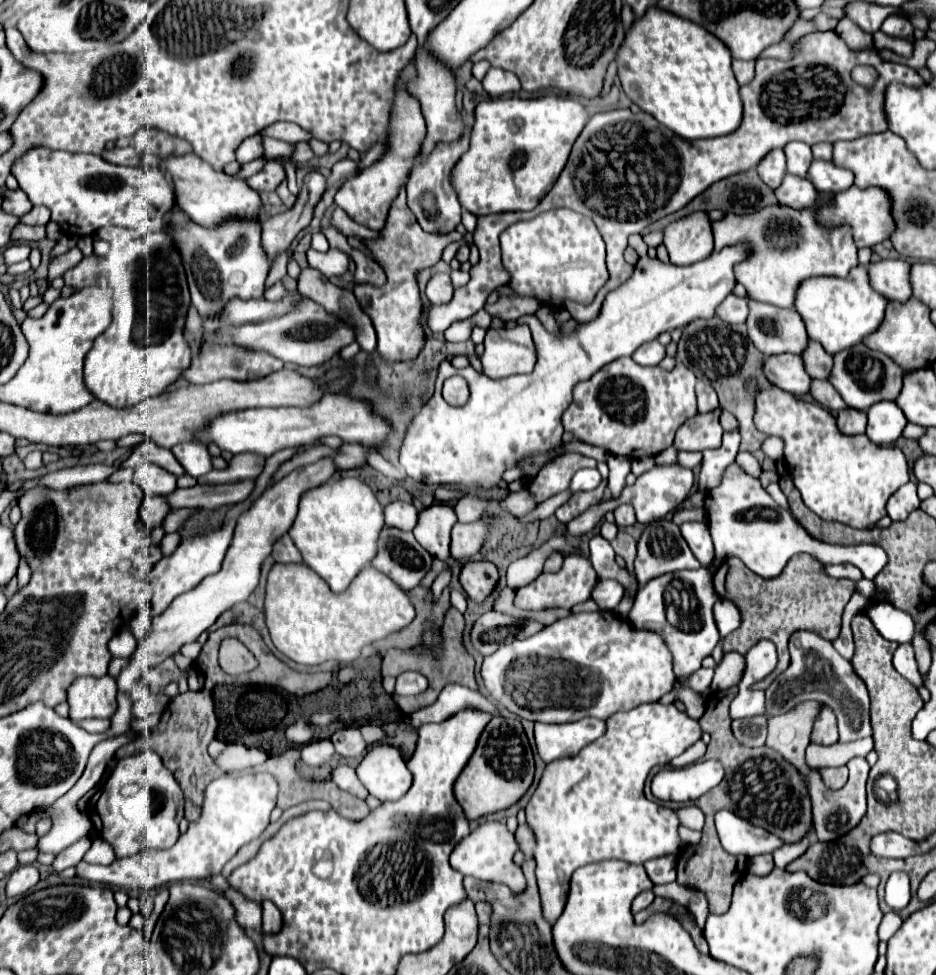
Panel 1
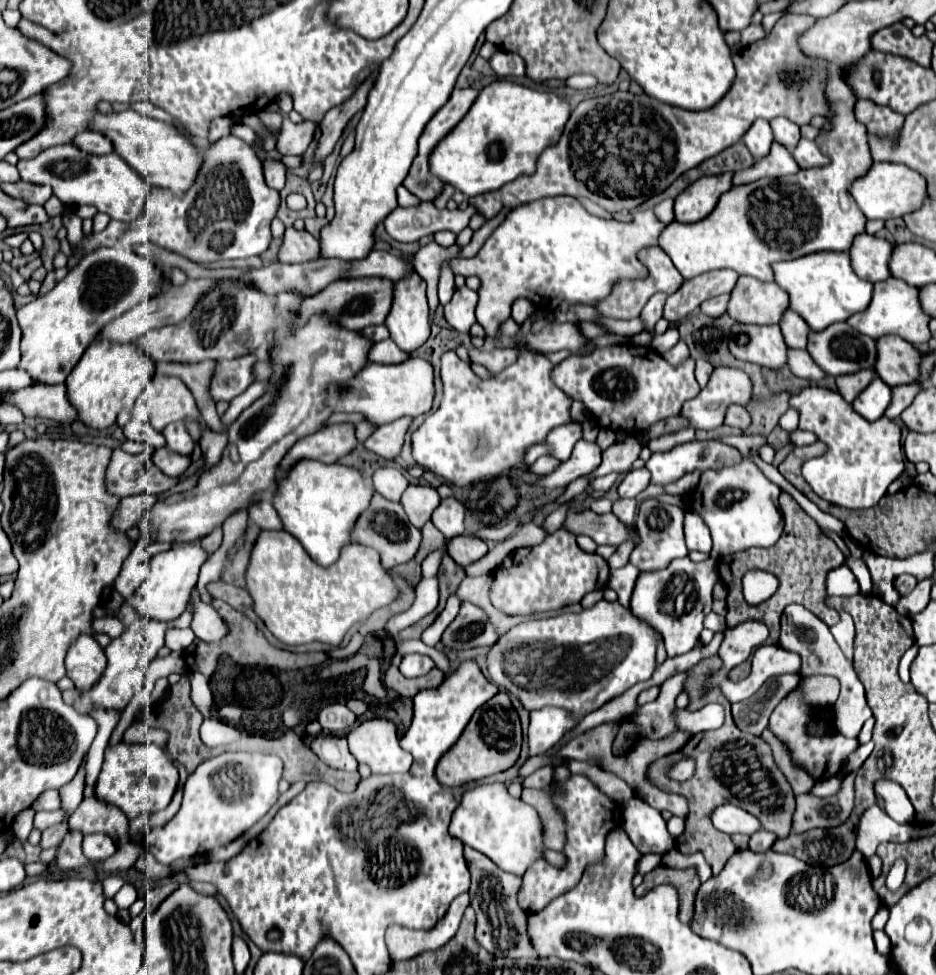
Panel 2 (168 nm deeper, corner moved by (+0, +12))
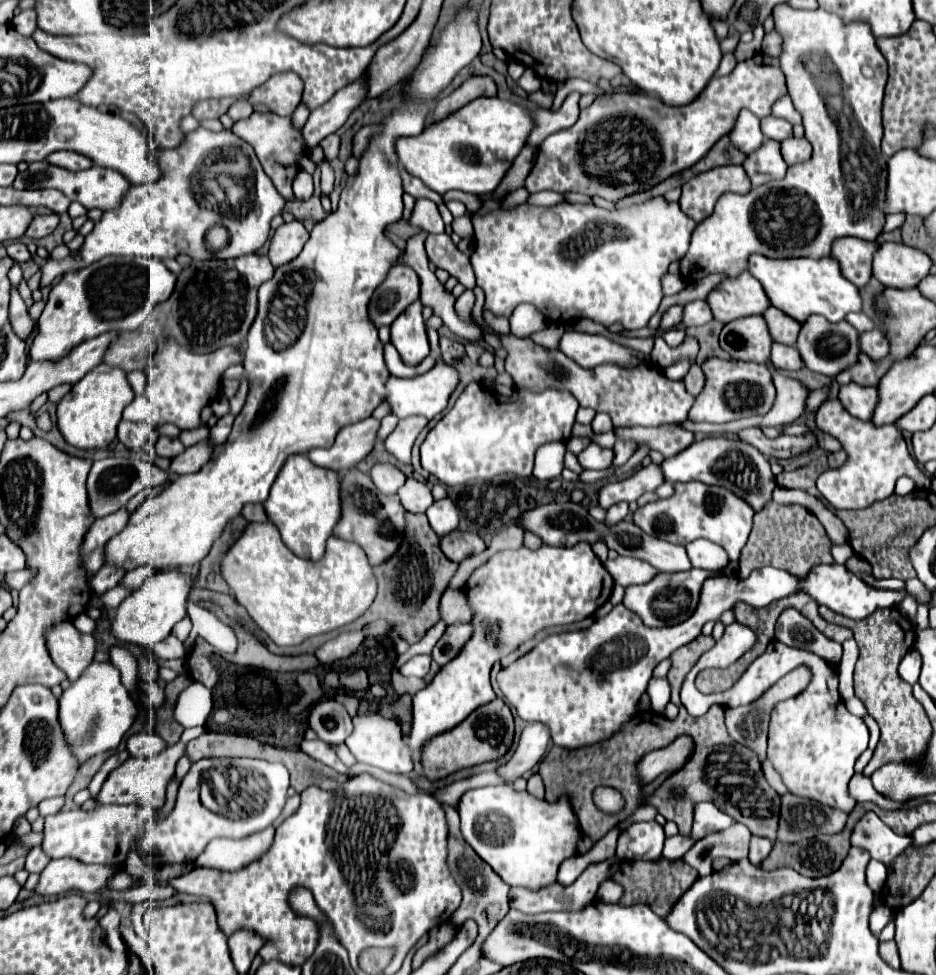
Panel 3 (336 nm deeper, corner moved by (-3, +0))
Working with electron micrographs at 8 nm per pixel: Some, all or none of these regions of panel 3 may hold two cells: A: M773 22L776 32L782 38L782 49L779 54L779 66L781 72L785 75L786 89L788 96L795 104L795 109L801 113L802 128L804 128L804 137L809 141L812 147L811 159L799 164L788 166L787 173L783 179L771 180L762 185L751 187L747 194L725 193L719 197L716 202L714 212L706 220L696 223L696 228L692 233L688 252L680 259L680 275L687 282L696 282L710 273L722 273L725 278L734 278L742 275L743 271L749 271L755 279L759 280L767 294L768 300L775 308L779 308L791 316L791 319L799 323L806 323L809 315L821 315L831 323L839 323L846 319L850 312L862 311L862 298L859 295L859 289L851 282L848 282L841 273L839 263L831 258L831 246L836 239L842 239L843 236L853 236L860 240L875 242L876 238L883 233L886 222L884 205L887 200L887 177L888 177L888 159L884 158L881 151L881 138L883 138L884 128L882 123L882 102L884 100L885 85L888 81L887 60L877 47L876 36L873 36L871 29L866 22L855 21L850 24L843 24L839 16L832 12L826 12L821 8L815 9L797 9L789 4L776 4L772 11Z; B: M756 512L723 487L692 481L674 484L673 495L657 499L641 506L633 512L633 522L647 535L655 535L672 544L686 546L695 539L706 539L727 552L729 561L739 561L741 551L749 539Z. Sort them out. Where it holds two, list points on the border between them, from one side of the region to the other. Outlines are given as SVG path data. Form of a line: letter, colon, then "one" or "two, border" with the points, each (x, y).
A: two, border (830, 255), (821, 258), (769, 258), (756, 252), (746, 261), (747, 270)
B: one

